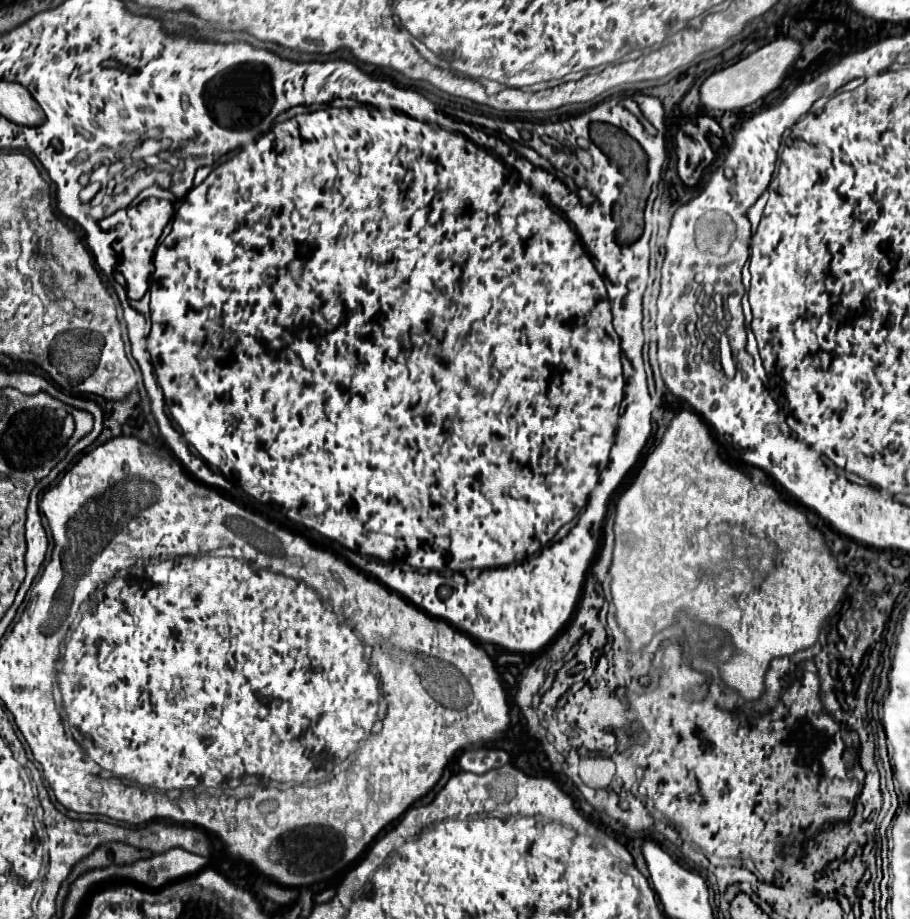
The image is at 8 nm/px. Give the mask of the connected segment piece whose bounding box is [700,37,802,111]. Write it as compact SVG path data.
M784 37L784 39L776 39L776 41L768 43L762 49L754 51L752 55L740 59L738 63L722 69L718 73L712 73L700 87L700 101L708 109L720 109L720 111L744 109L744 107L756 103L758 99L770 95L774 89L778 89L782 85L782 81L788 75L788 69L800 57L800 51L802 51L802 43L792 37Z

